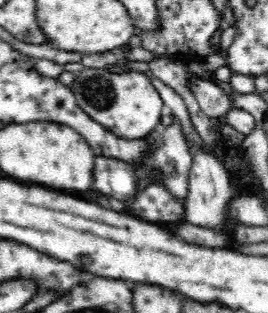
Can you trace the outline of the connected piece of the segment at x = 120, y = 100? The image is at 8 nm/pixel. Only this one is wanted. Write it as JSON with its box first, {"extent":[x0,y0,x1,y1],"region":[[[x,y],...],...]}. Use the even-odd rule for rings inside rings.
{"extent":[69,68,163,139],"region":[[[84,68],[69,88],[79,107],[91,119],[119,137],[139,139],[161,127],[163,100],[151,84],[150,77],[144,73],[113,73],[105,68]]]}

